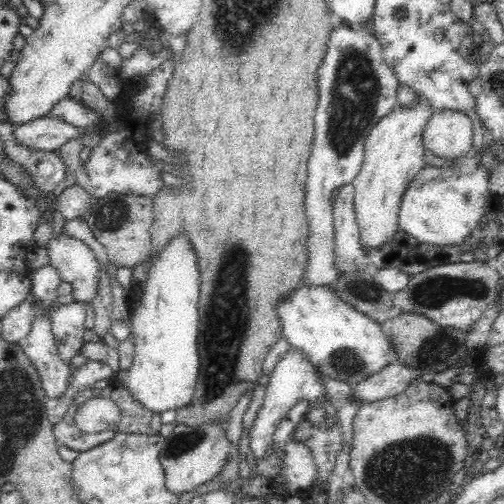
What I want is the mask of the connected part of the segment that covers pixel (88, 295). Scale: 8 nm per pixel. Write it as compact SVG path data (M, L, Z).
M60 234L46 244L51 266L58 269L62 281L72 287L73 300L90 304L98 292L100 264L94 252L79 238Z

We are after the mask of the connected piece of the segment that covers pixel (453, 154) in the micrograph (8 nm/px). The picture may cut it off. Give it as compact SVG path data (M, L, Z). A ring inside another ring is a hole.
M456 110L434 113L422 131L424 149L437 157L456 161L473 149L472 120Z

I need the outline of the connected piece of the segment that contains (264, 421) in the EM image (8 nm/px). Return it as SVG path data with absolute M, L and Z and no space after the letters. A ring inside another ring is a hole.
M296 348L287 351L274 366L269 376L264 404L257 412L257 417L250 428L249 448L257 462L264 458L269 446L273 444L272 436L274 436L275 428L282 422L286 413L300 400L316 403L323 398L324 394L324 383L320 378L320 371L310 362L306 353L302 349Z

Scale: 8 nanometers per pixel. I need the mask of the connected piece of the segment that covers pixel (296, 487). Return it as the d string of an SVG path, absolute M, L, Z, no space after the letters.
M290 441L285 447L280 474L285 478L288 492L286 498L298 496L304 498L315 479L316 465L313 463L309 448L301 442Z

